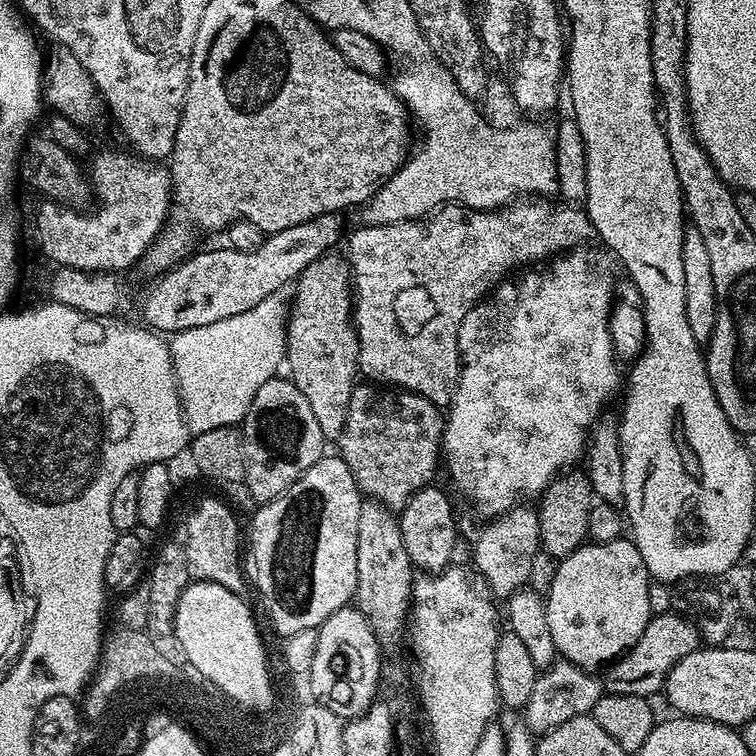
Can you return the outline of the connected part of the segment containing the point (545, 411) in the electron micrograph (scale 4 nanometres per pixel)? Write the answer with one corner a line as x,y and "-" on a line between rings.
576,250
571,254
557,255
555,258
549,259
543,266
521,271
515,278
501,280
483,300
479,300
470,310
470,314
466,314
466,318
462,318
462,326
458,326
460,377
456,383
456,390
452,393
452,402
446,408
442,460
446,468
448,464
448,472
452,475
457,490
484,515
484,518
504,515
511,508
527,501
524,500
527,496
539,497
557,476
565,470
571,469
575,465
572,463
579,456
581,459
585,455
590,429
597,423
600,416
598,414
604,408
604,400
610,399
616,392
618,357
612,345
610,326
608,325
614,303
612,288
606,281
599,280
592,273
592,264
582,253
583,251

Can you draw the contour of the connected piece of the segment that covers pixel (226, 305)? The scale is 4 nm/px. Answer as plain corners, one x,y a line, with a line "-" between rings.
327,212
313,220
298,222
298,226
286,226
286,230
265,235
255,248
247,250
227,246
213,252
197,251
153,283
156,285
144,300
143,323
157,333
175,334
245,313
278,286
298,279
310,262
331,253
345,235
344,218
341,213

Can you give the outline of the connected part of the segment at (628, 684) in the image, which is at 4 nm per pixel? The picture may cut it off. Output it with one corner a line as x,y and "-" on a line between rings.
675,610
653,615
646,630
642,630
639,642
603,673
603,691
609,696
652,698
655,692
659,693
663,689
672,667
682,658
686,658
686,654
696,651
701,644
700,634
687,616

